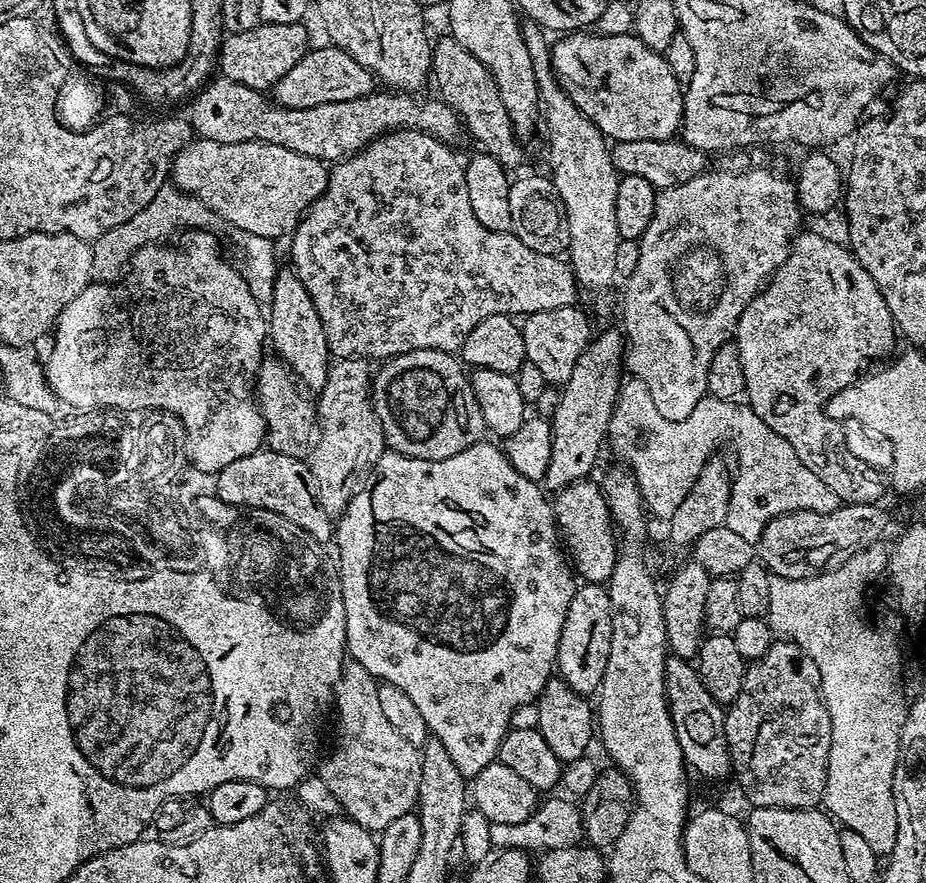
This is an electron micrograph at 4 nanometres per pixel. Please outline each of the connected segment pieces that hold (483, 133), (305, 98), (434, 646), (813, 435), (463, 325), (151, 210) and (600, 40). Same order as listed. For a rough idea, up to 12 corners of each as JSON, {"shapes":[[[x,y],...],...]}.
{"shapes":[[[451,34],[432,46],[439,99],[509,170],[524,160],[490,70]],[[313,47],[278,78],[275,103],[306,110],[374,91],[372,72]],[[499,443],[386,450],[334,528],[347,655],[497,763],[578,587]],[[801,231],[745,303],[749,408],[845,505],[885,495],[820,404],[898,329],[843,243]],[[452,144],[331,165],[291,267],[336,360],[577,303],[486,230]],[[175,186],[93,241],[93,277],[119,281],[139,248],[207,229],[211,210]],[[635,34],[551,45],[556,77],[609,141],[671,140],[682,82]]]}

